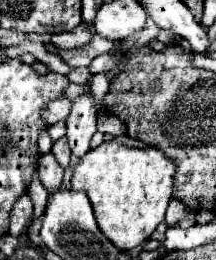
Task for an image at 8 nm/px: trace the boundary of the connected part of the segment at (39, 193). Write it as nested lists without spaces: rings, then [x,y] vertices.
[[[38,172],[32,174],[32,180],[30,180],[30,184],[28,184],[26,194],[30,196],[30,200],[32,200],[32,204],[34,204],[34,214],[32,214],[32,218],[36,220],[36,218],[40,218],[40,216],[44,214],[44,206],[46,206],[46,198],[48,198],[48,192],[44,190],[44,186],[42,186],[42,182],[40,182]]]

